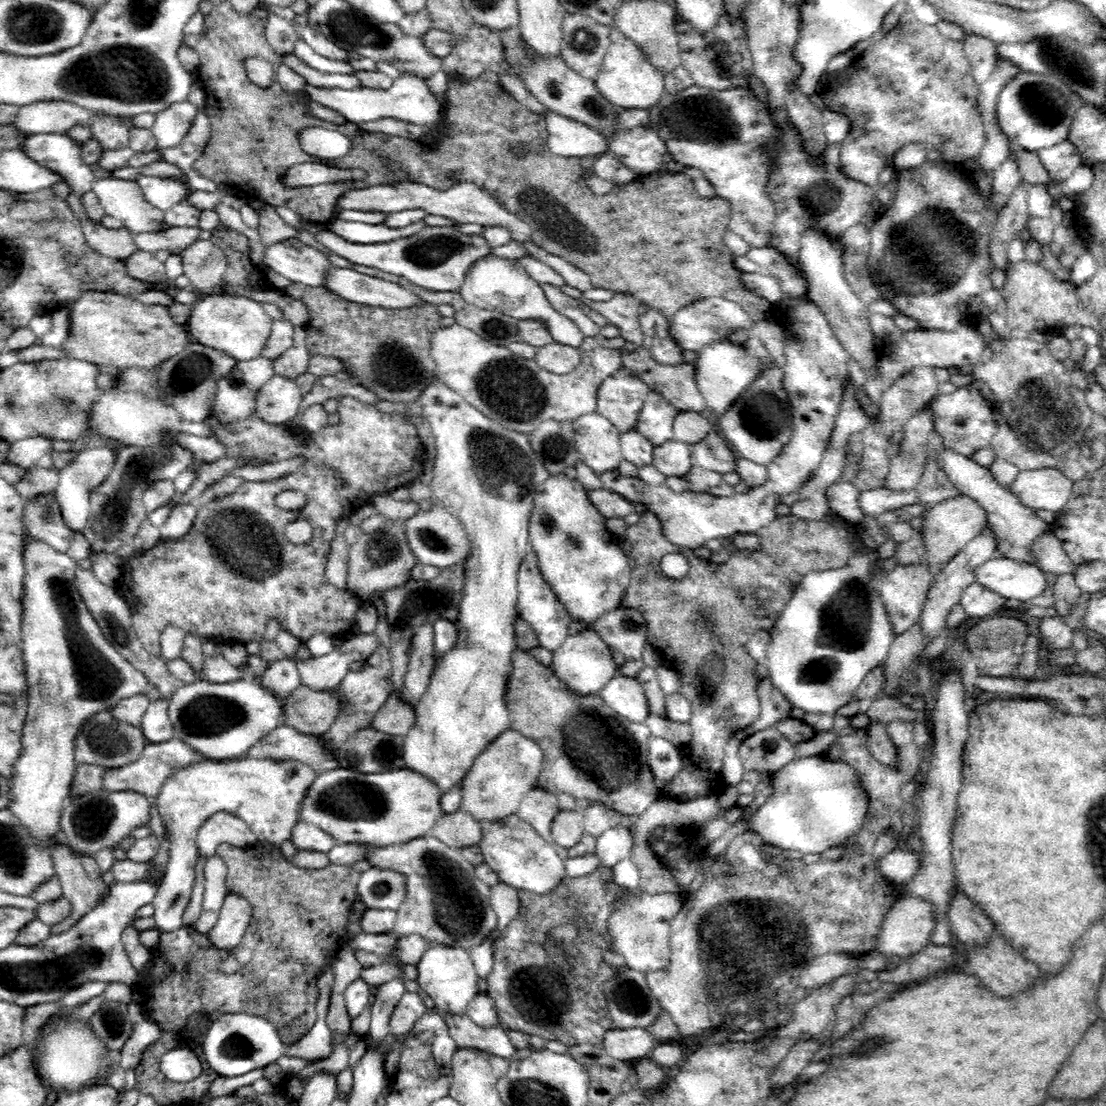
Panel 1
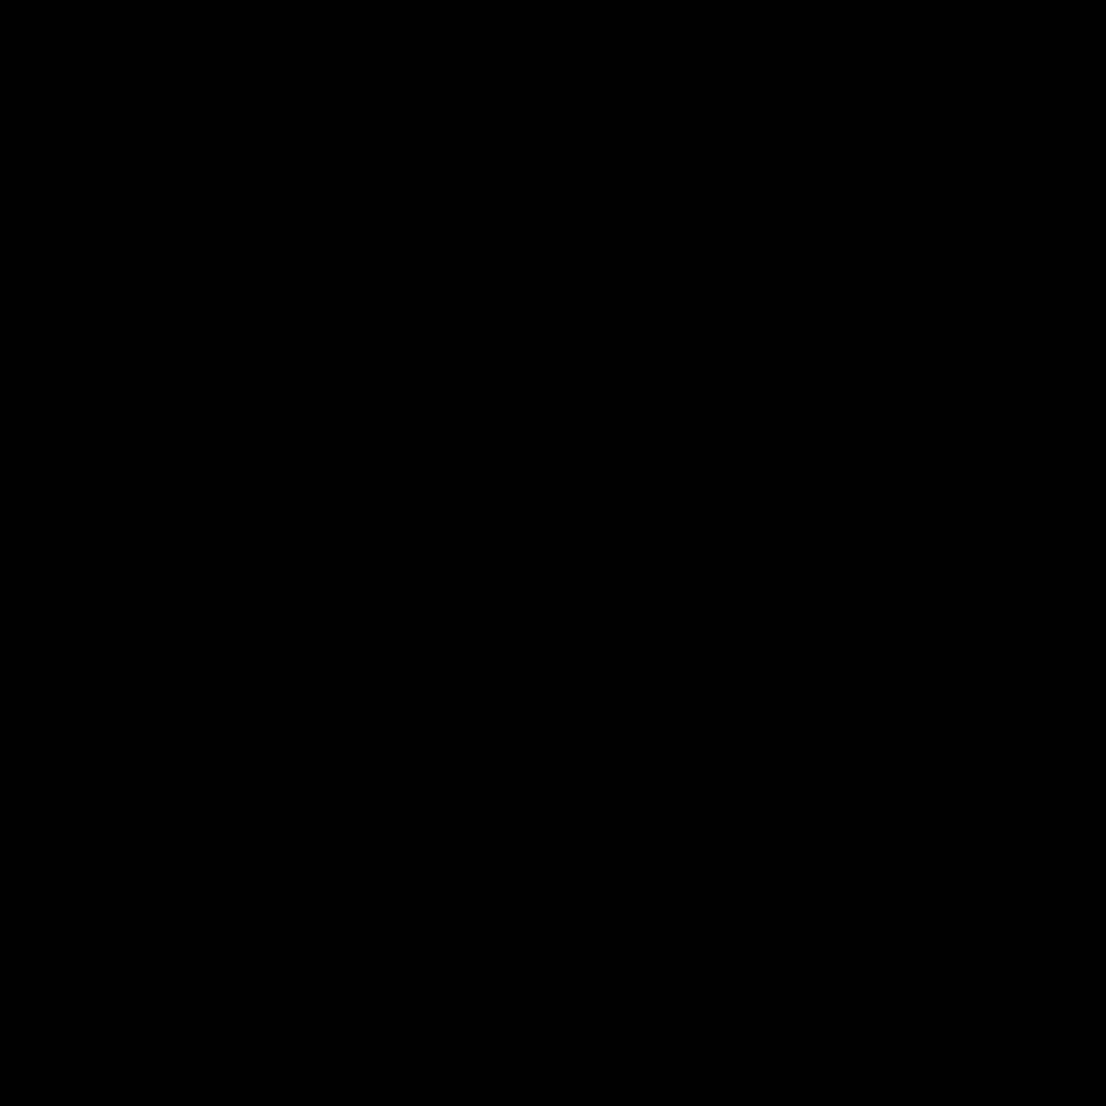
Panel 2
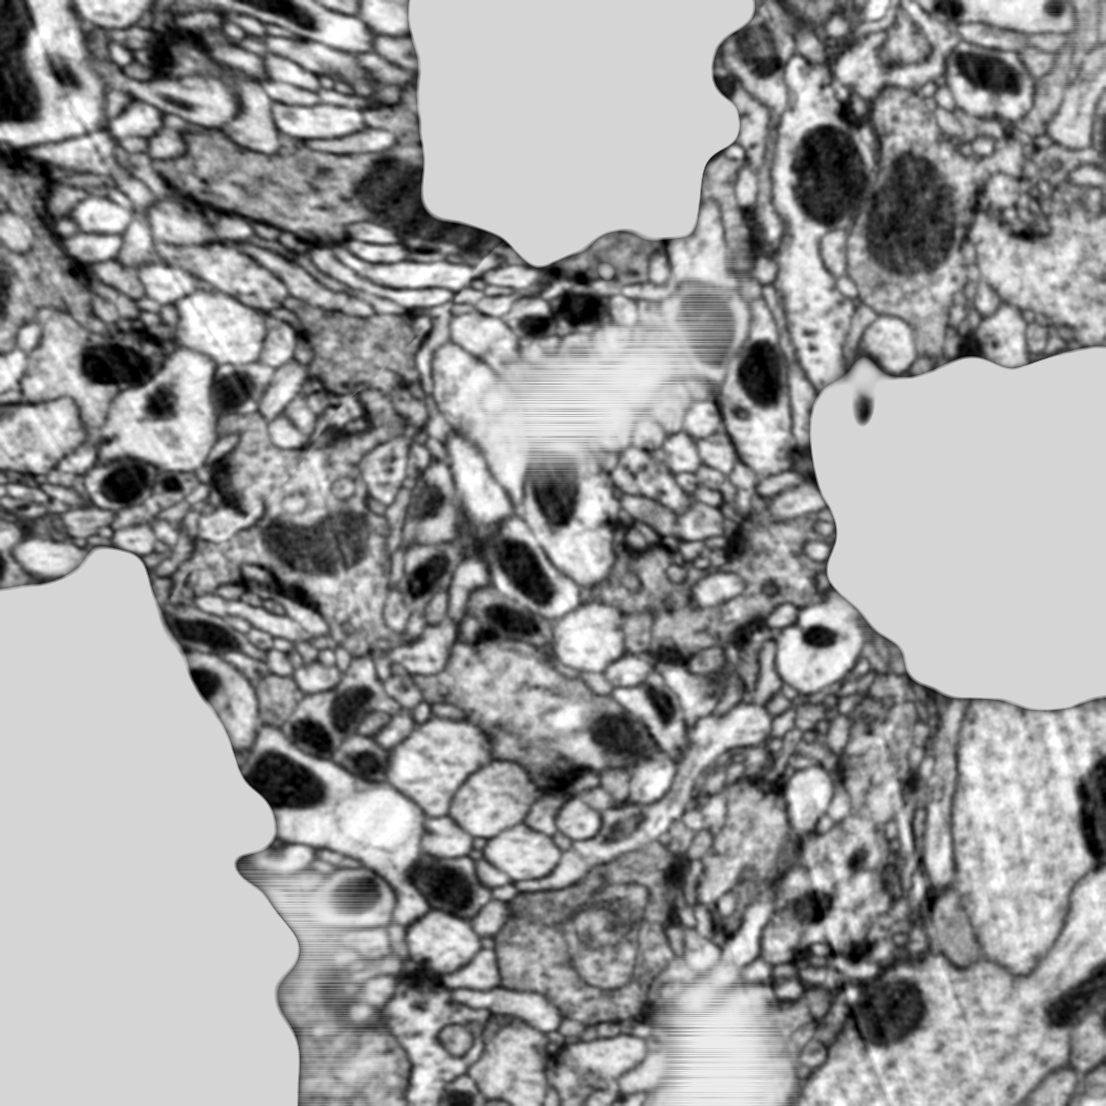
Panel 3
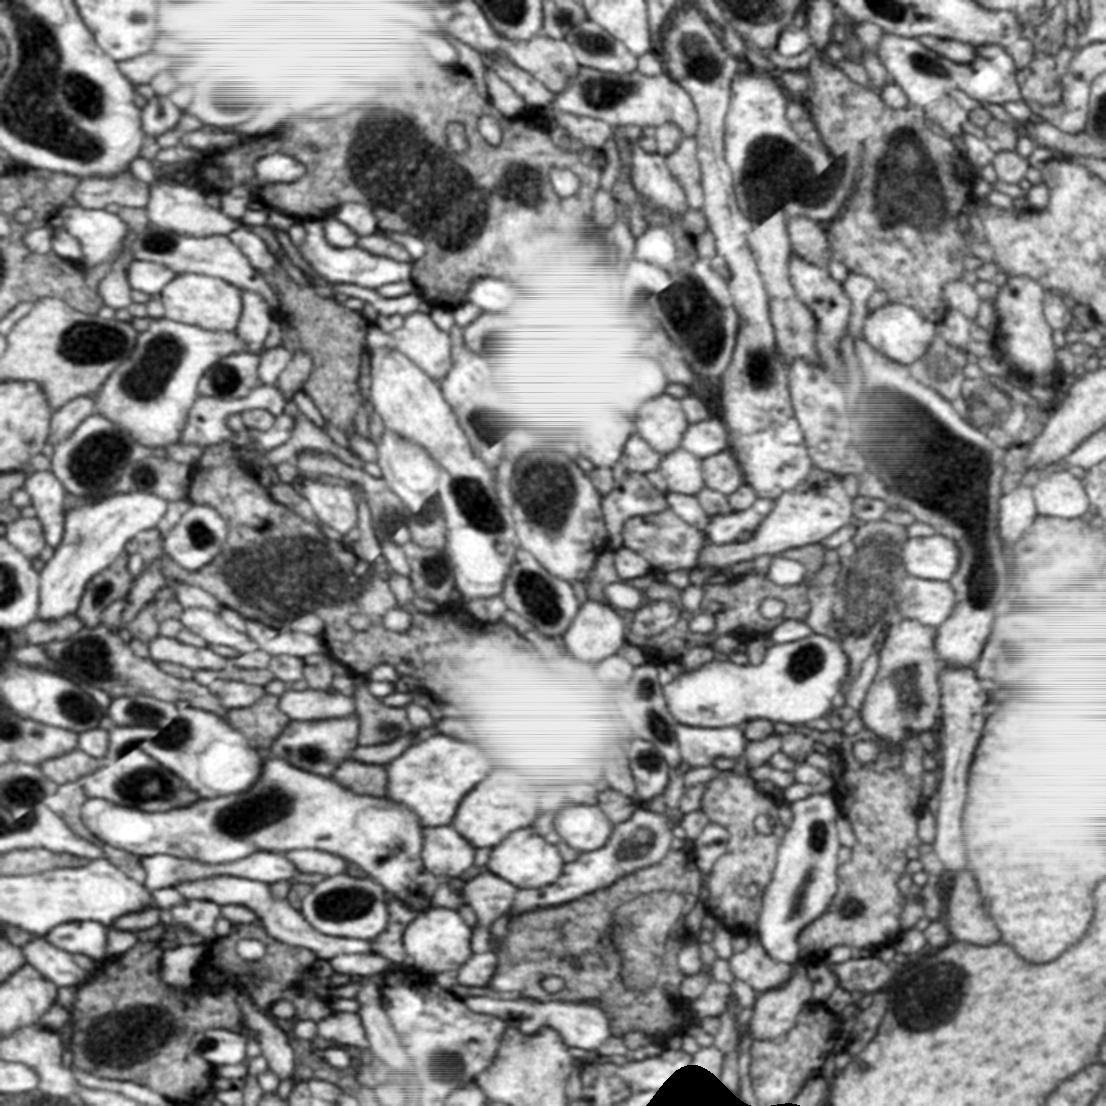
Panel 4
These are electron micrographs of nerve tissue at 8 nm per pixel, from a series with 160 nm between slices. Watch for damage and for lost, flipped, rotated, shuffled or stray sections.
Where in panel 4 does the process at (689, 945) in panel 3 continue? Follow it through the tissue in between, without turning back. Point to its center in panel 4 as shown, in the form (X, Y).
(753, 965)

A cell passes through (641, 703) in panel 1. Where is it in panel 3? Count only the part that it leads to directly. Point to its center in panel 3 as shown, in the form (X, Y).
(628, 672)

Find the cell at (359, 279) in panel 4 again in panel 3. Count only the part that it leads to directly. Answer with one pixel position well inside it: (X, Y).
(407, 275)

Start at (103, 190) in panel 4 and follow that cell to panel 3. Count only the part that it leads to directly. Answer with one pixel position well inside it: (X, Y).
(95, 155)

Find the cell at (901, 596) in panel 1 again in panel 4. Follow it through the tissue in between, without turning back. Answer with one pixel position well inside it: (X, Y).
(1018, 513)

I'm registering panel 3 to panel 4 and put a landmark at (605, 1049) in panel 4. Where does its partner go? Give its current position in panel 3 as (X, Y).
(582, 1032)

